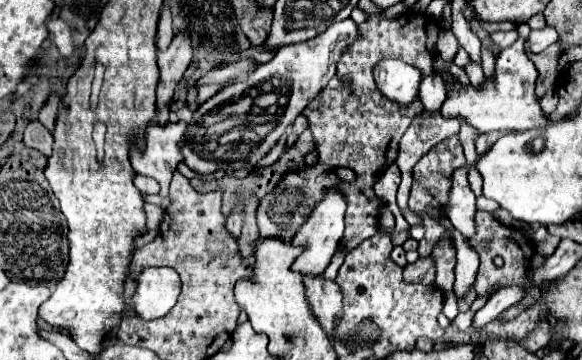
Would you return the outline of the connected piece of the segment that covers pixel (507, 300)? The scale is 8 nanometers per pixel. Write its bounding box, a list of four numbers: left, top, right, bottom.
[473,284,525,330]

